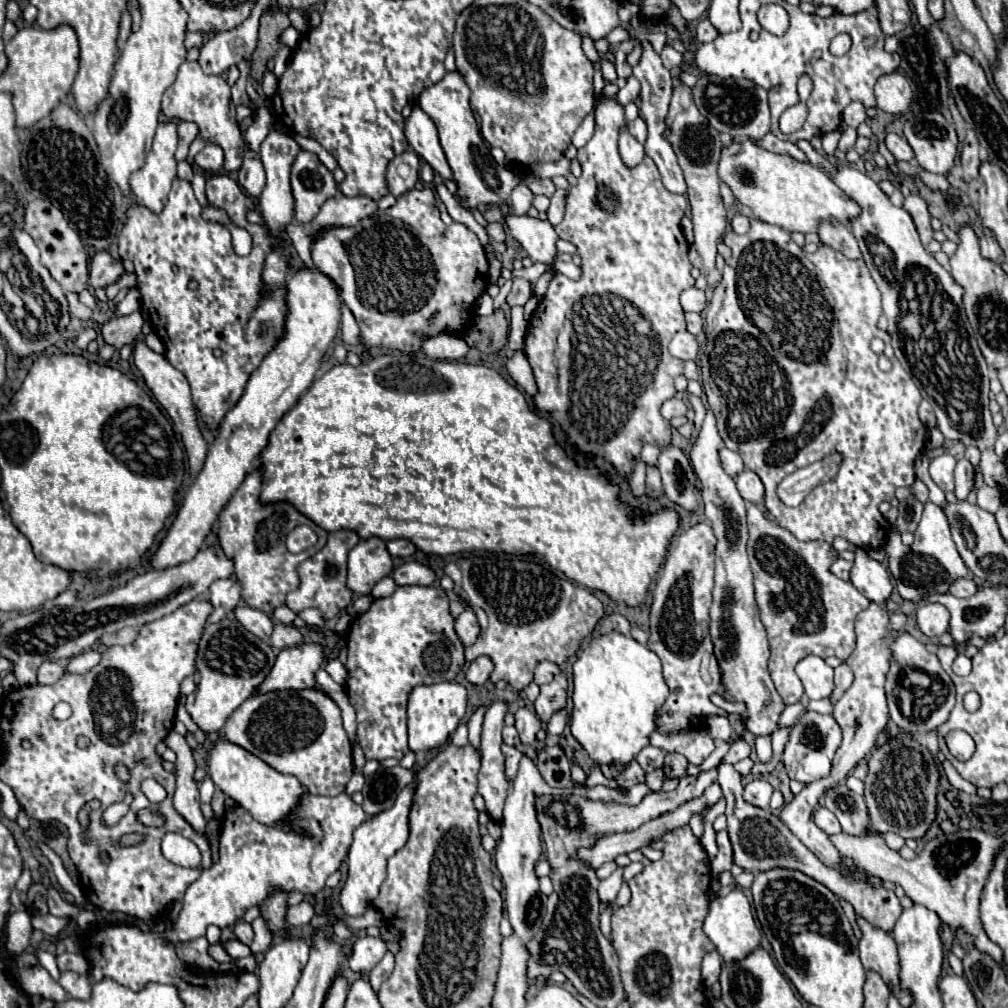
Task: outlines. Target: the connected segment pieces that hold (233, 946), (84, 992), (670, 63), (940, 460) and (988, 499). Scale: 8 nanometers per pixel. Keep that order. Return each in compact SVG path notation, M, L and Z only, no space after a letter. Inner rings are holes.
M230 940L230 942L224 944L224 948L226 948L226 952L228 952L234 960L238 960L238 958L246 958L246 956L252 956L252 950L250 950L246 944L242 944L240 940Z
M64 972L60 976L58 984L74 1000L88 1000L90 994L92 994L92 984L90 984L88 976L82 976L82 974L76 974L76 972Z
M666 44L666 54L662 56L662 60L664 60L664 66L674 68L674 66L680 66L680 62L682 62L682 54L680 54L676 48L672 48L670 44Z
M940 454L930 460L930 476L944 492L954 490L954 466L956 458L952 454Z
M980 472L976 474L976 486L974 486L974 490L976 490L978 506L994 514L994 512L998 510L998 504L1000 504L1000 492L998 492L996 488L988 486L988 484L984 482L984 478L980 476Z

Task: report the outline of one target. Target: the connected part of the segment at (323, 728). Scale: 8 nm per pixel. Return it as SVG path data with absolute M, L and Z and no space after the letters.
M316 688L282 690L282 692L268 692L268 694L250 696L244 702L244 706L240 706L240 710L236 710L236 714L232 714L232 718L228 718L228 722L222 728L222 736L228 742L258 756L274 770L296 776L302 782L302 786L310 794L316 794L316 796L336 796L336 794L344 792L350 776L354 774L352 746L350 746L350 740L348 740L344 726L342 726L340 708L336 706L336 702L328 694L324 694L322 690L316 690Z

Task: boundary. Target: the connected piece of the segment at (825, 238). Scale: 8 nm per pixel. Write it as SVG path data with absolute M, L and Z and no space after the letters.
M824 222L824 226L820 226L820 230L818 230L818 236L826 246L840 250L846 258L850 258L850 260L862 258L858 242L856 242L854 234L850 230L846 230L846 226L836 226L836 222Z

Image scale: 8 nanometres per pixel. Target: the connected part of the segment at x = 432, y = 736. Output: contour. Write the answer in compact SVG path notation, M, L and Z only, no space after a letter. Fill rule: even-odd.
M456 682L418 686L408 698L408 744L412 752L430 752L444 746L466 712L466 688Z

